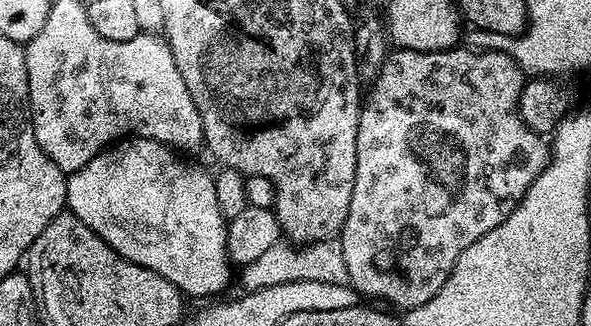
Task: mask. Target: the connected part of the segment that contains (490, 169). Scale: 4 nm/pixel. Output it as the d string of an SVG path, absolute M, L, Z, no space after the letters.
M469 46L446 48L442 52L417 52L407 48L391 51L382 61L382 67L373 77L374 85L370 93L365 93L364 103L358 113L358 133L356 134L356 178L352 186L352 202L348 202L348 218L340 233L340 243L344 254L344 263L348 266L350 284L355 293L366 296L383 296L390 304L401 310L415 308L421 294L433 294L444 286L456 258L464 254L472 242L476 242L488 230L500 226L512 210L516 210L522 195L532 186L532 182L546 168L550 159L550 144L539 133L530 129L518 113L518 103L522 94L524 73L509 52L491 52L475 50Z

